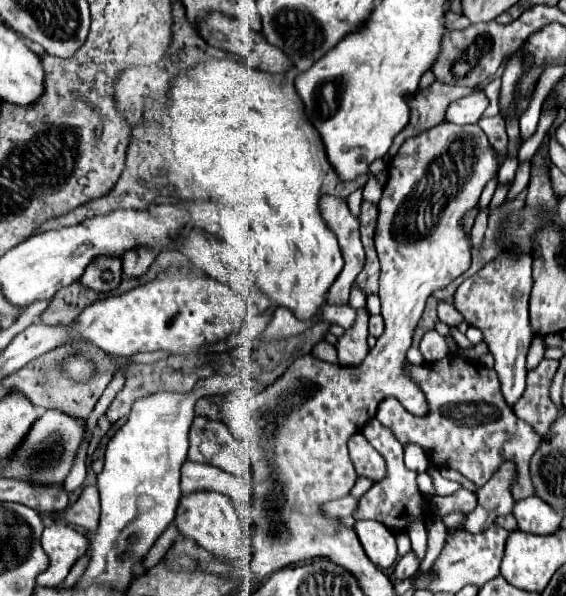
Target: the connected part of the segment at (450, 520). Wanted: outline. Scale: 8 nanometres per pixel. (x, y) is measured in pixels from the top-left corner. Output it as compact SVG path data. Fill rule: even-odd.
M450 512L442 518L442 522L448 530L454 530L454 528L464 528L464 518L466 518L464 512Z

